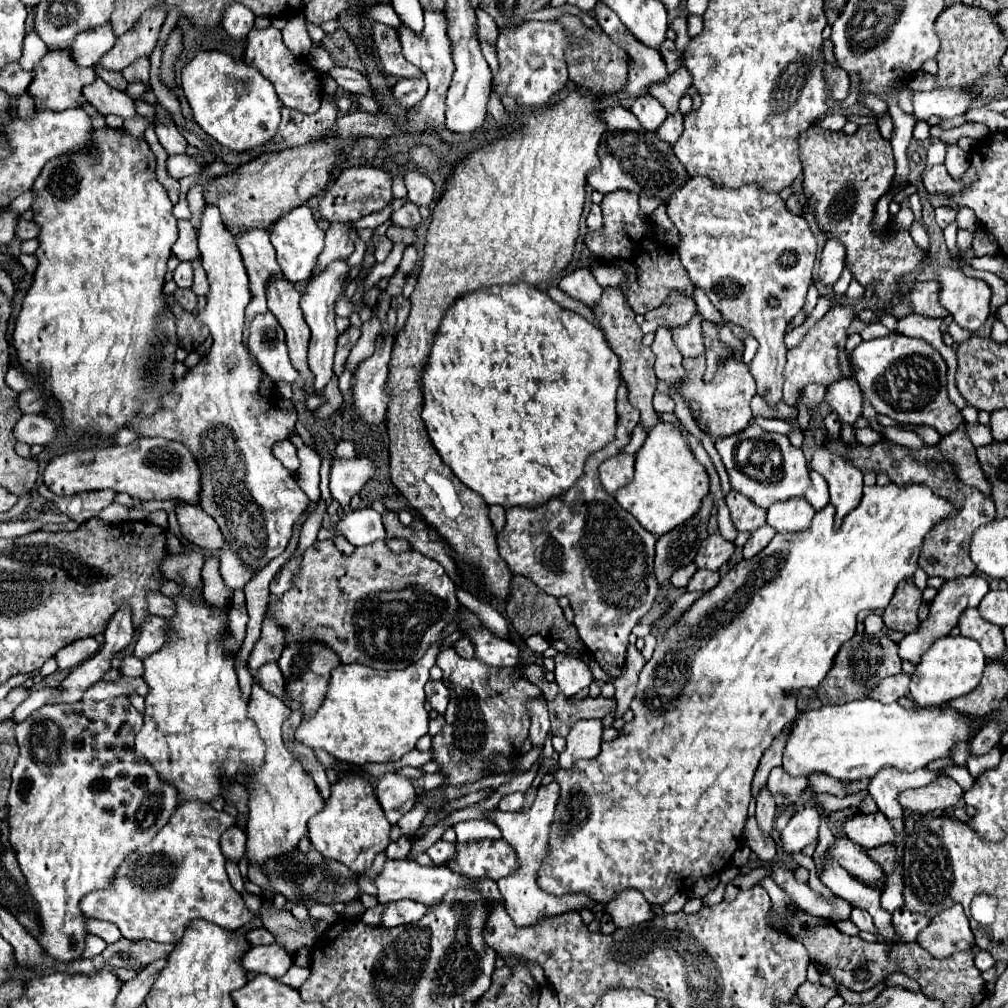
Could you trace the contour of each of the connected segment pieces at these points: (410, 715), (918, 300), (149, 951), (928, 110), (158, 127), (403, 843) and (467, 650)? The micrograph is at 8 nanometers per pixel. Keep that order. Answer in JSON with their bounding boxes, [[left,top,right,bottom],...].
[[295,642,441,764],[907,282,949,318],[101,938,175,970],[913,88,973,120],[155,116,187,154],[386,836,411,860],[453,636,475,658]]

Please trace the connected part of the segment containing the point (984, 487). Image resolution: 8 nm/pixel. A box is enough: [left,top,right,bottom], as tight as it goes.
[937,428,991,494]

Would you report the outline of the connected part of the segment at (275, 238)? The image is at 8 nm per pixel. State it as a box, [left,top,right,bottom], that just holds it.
[271,204,325,284]

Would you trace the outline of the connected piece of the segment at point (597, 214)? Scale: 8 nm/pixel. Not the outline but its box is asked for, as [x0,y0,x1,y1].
[587,204,601,230]

